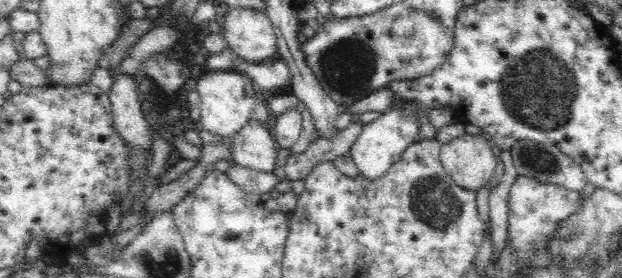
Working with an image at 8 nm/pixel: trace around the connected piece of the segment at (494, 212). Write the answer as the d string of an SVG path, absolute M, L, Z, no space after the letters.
M502 151L500 158L504 163L504 175L502 180L496 188L493 189L492 194L489 195L489 208L490 208L490 220L491 220L491 238L493 253L492 257L498 258L507 236L507 220L509 217L508 199L509 192L512 188L514 179L519 175L516 167L513 165L511 153L508 151Z

